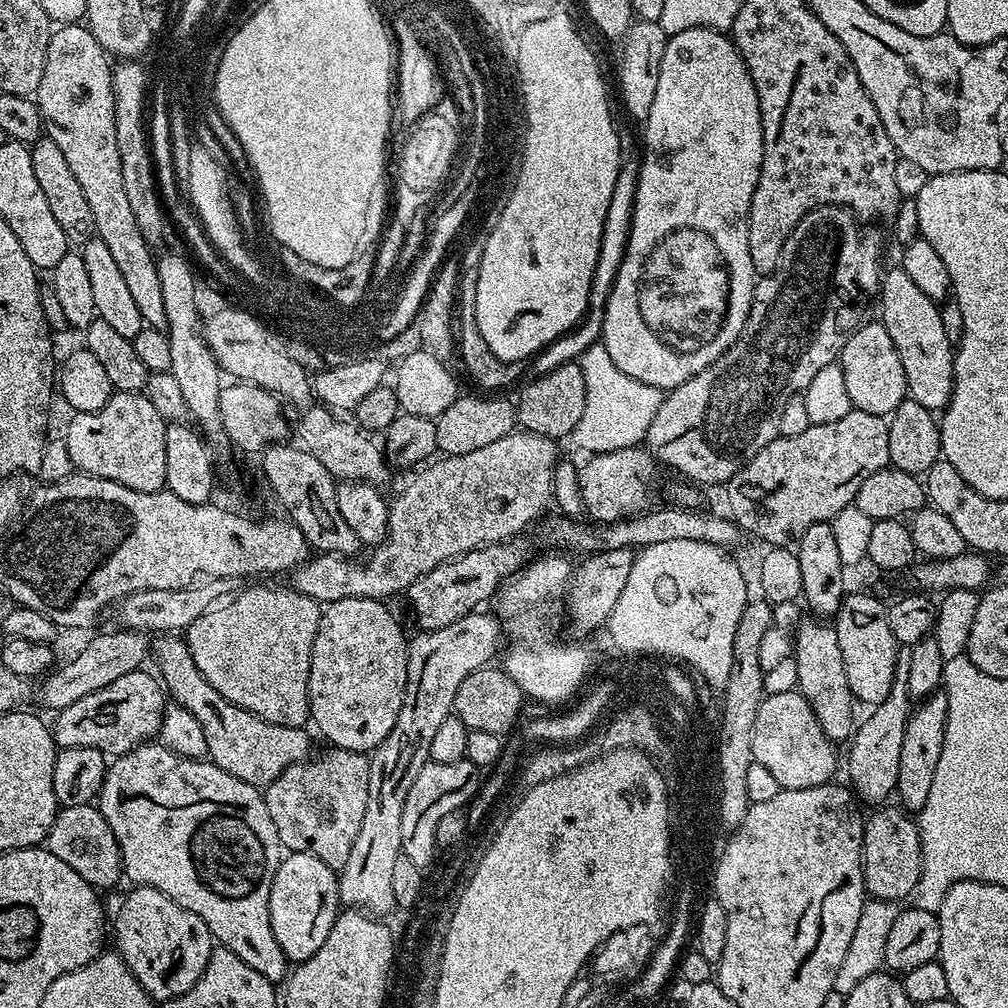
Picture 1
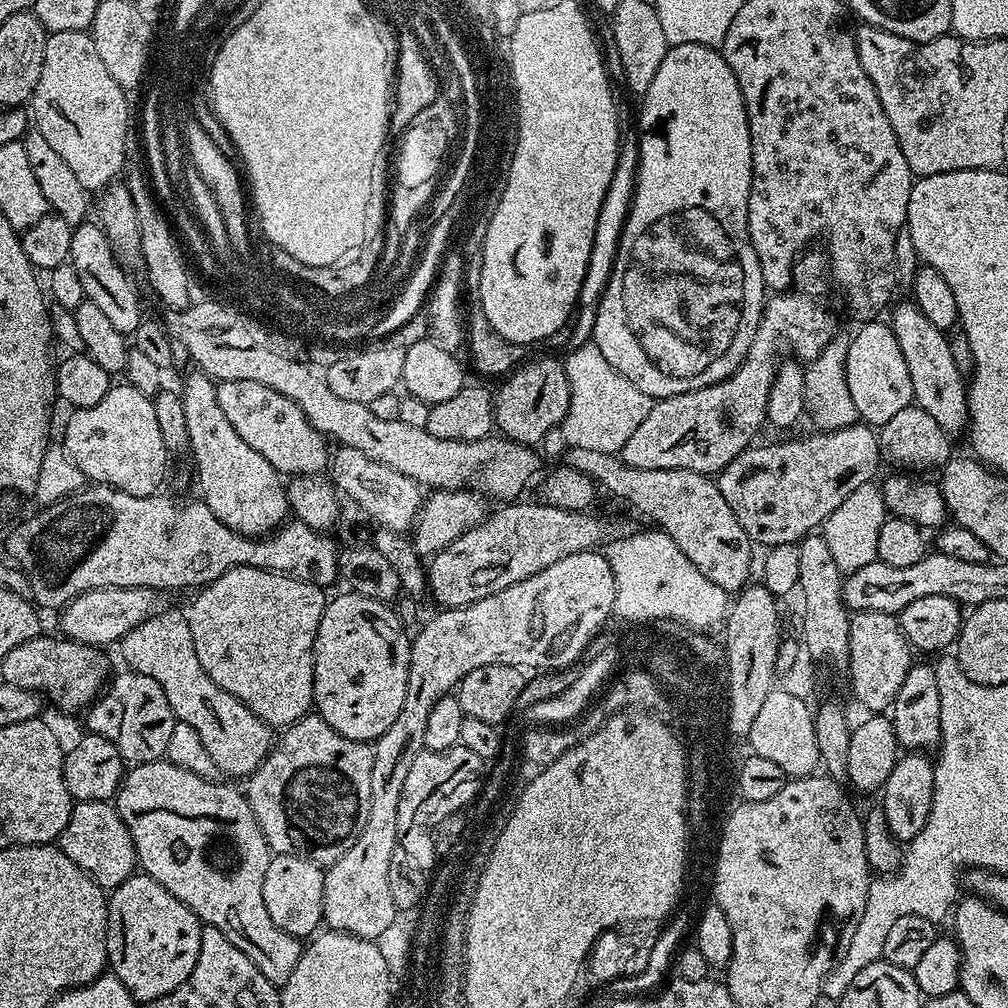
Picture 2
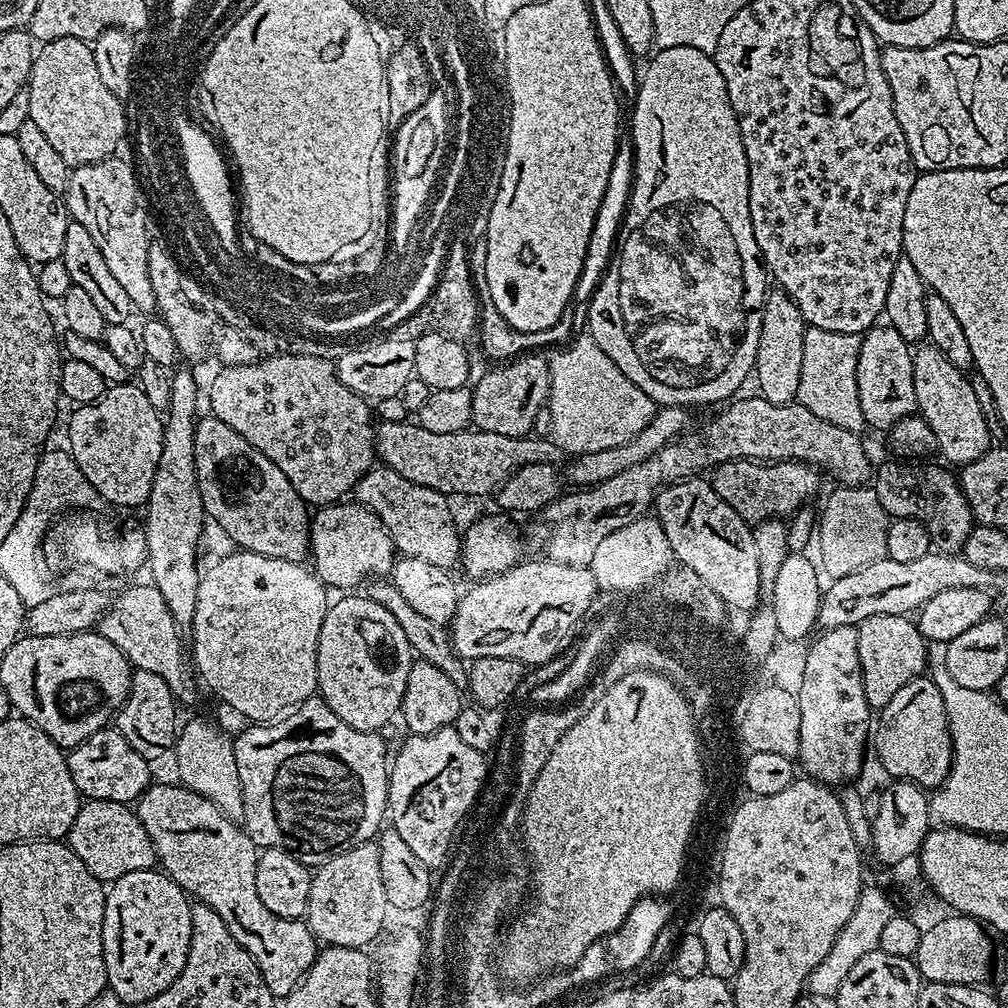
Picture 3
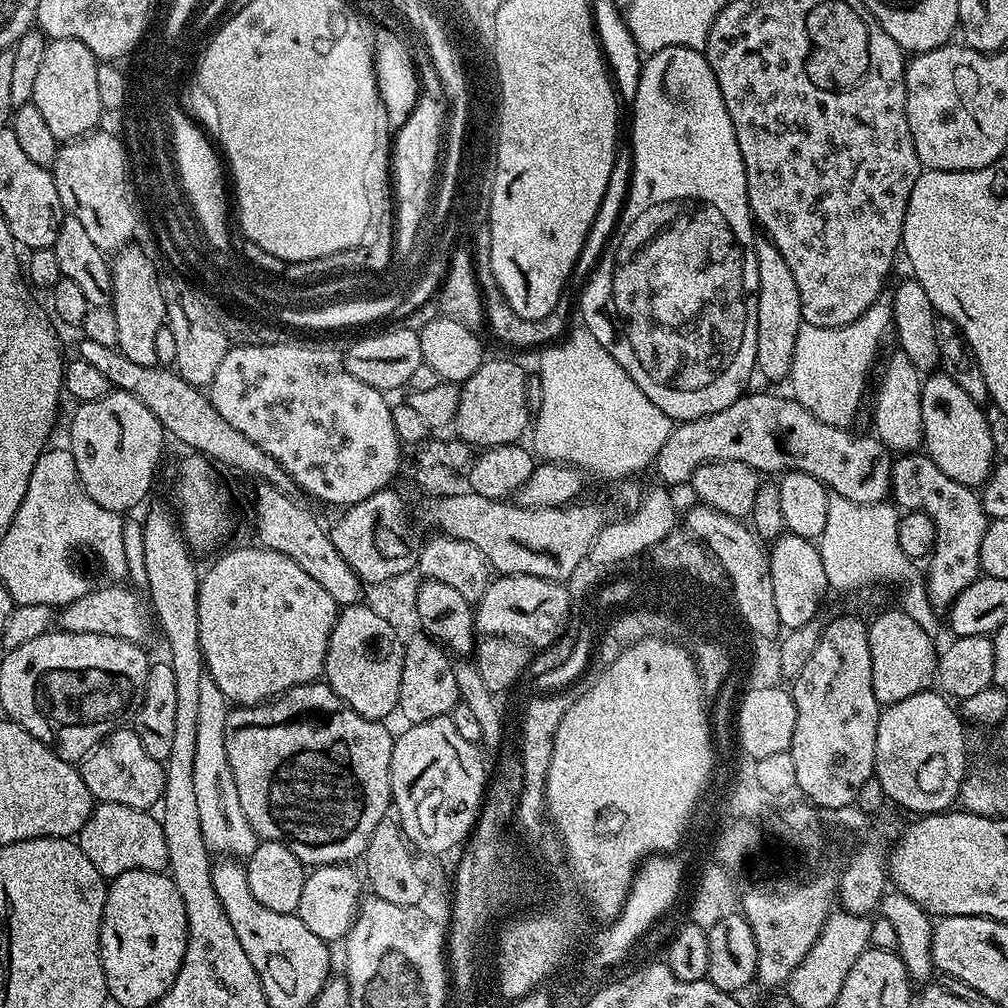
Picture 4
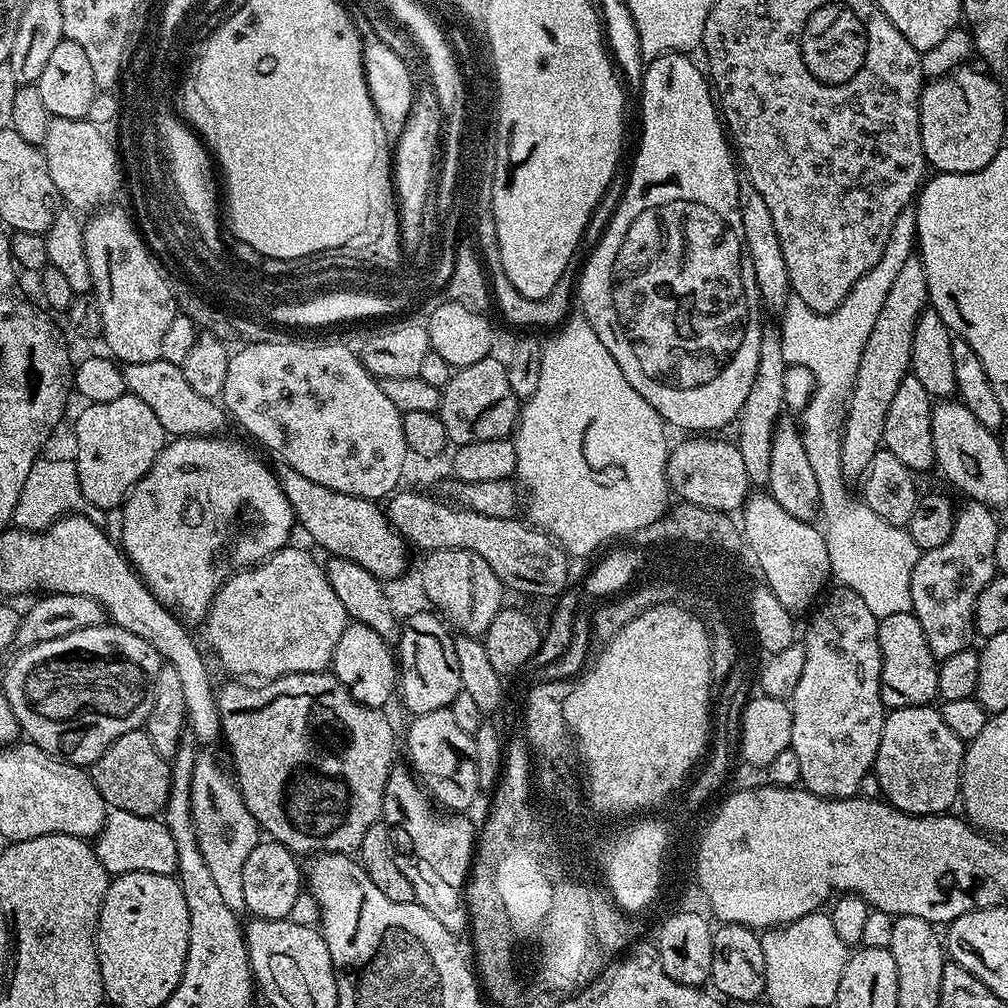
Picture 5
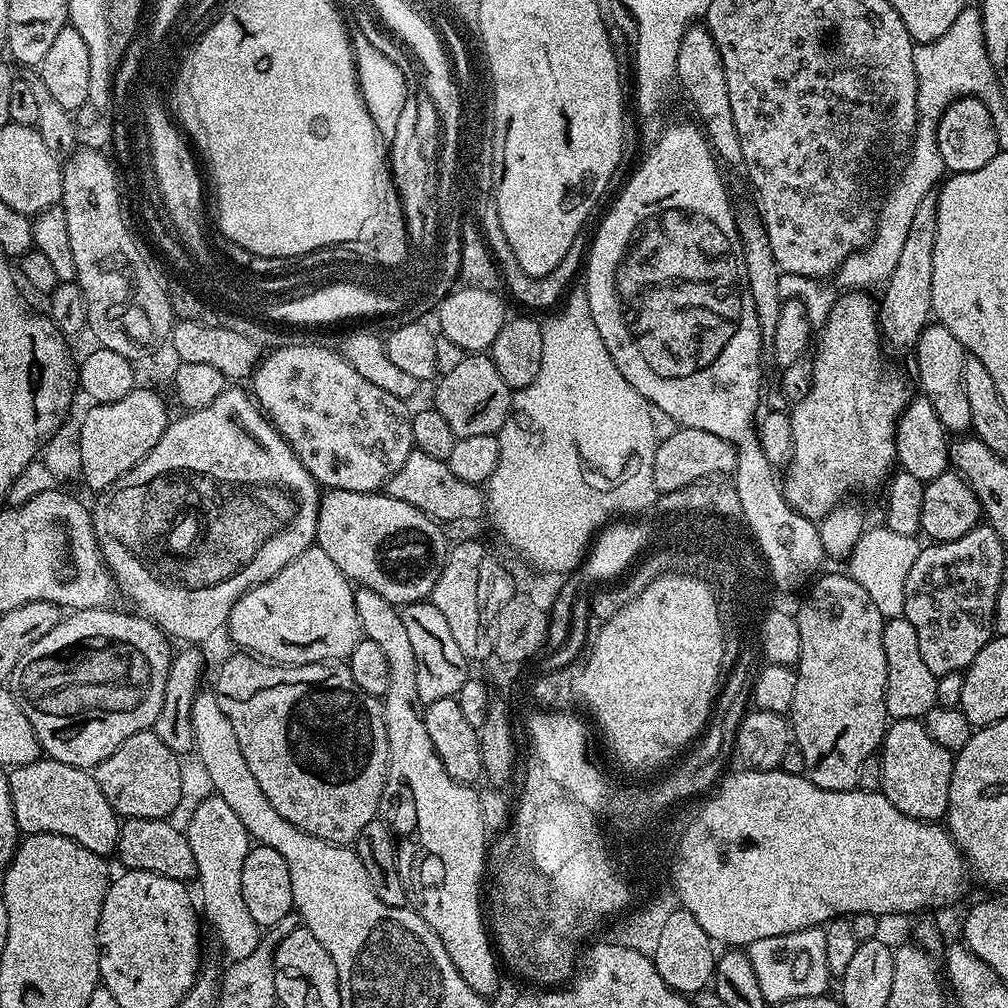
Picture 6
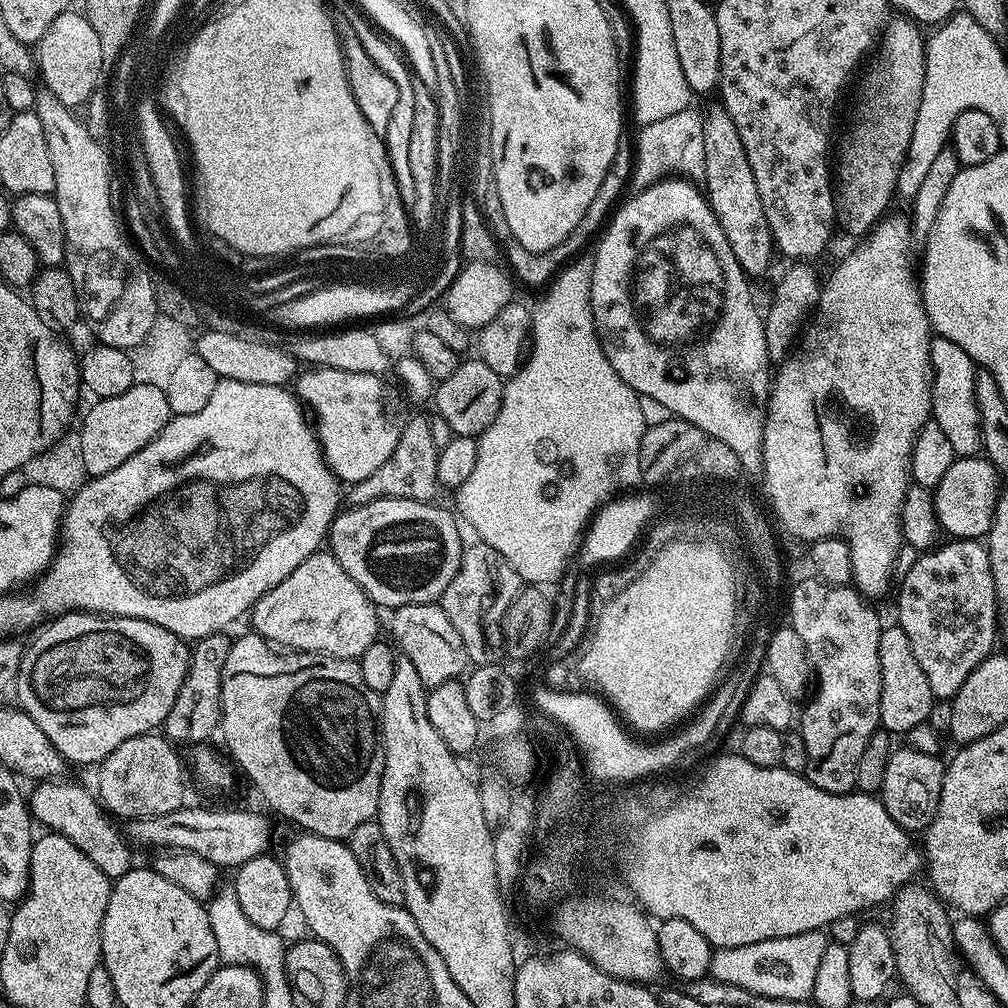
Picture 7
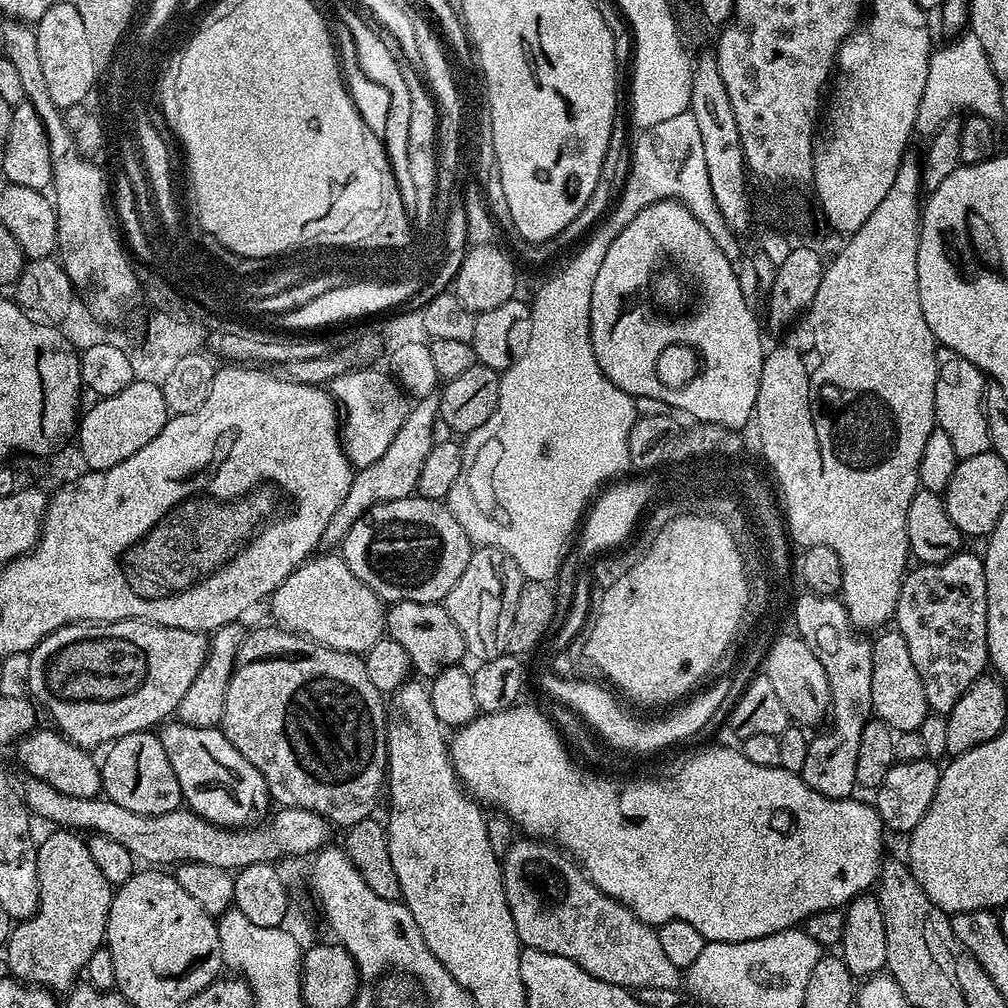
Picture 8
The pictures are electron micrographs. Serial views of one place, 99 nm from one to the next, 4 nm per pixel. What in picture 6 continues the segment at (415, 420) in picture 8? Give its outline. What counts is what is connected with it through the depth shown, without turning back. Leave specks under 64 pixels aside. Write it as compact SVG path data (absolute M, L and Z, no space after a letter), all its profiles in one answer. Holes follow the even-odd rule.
M415 450L388 479L386 492L387 495L398 498L398 502L410 502L410 506L422 510L431 520L445 525L452 524L455 520L483 521L486 516L486 492L481 485L462 482L462 478L457 478L454 470L450 470L448 461L430 458L430 454Z

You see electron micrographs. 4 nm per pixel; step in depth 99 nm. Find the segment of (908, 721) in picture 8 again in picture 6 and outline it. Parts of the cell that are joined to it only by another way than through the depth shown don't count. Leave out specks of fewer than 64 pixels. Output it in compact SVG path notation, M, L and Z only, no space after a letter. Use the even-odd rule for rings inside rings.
M903 616L885 619L882 650L886 650L886 710L892 720L920 720L931 708L937 707L936 681L918 650L918 630Z

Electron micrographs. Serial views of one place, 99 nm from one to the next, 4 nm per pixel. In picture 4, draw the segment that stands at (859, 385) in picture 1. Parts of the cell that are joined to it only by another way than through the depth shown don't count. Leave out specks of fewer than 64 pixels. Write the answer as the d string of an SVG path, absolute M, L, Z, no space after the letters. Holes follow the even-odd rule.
M893 350L880 372L880 381L876 384L876 401L872 404L872 424L876 439L881 440L893 454L915 453L924 443L922 430L922 373L906 358L906 354Z

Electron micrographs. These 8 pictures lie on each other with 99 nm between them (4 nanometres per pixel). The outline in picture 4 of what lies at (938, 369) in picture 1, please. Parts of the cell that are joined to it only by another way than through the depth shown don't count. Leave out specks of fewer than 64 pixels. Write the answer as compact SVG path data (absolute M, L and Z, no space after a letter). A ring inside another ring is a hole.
M942 371L929 375L922 383L922 430L923 451L947 477L975 490L987 482L997 457L993 439L990 438L990 429L984 417L984 408L976 404L974 398L970 398L970 394L966 394L966 390L962 390L962 386L954 382L954 378L950 378Z

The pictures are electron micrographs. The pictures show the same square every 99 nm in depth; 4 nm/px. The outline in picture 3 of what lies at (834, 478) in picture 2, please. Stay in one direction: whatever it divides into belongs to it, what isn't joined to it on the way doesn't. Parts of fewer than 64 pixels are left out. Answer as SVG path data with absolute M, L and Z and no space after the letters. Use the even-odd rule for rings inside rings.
M733 460L719 465L712 475L710 483L718 496L749 524L793 515L820 486L817 469L796 461Z

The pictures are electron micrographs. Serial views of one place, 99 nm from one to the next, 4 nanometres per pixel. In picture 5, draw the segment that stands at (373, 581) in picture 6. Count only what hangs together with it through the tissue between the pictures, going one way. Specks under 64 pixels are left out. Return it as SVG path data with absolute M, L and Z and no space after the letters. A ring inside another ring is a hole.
M290 467L281 469L278 472L280 485L296 513L299 527L304 527L309 538L318 547L325 548L329 557L341 556L350 562L358 562L358 566L370 570L370 574L382 582L397 579L409 571L410 545L397 532L377 501L338 494L338 490L330 490L326 486L318 486L318 482L310 482L310 478L302 478L302 474Z

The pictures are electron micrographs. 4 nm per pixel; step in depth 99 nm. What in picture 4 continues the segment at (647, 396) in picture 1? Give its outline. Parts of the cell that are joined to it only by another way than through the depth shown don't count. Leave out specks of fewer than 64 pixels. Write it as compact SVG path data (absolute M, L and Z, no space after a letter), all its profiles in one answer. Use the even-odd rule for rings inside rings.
M583 326L577 328L577 332L569 331L559 342L545 347L540 352L545 351L540 356L540 369L538 369L538 375L542 382L542 406L534 414L534 427L530 432L530 440L532 436L533 444L531 447L534 449L535 455L545 461L558 464L575 464L581 472L589 477L597 476L598 479L604 480L603 482L615 482L635 477L635 472L640 472L643 468L651 469L653 467L658 450L662 450L662 442L666 442L666 438L672 433L674 421L662 410L658 410L658 406L654 406L654 402L650 402L650 398L646 398L646 394L642 394L642 390L638 390L638 386L632 381L630 374L626 374L626 370L622 370L622 366L618 366L618 362L614 362L614 358L610 358L606 346L602 346L602 342L598 342L598 338L594 338L594 334L590 334L587 328Z

